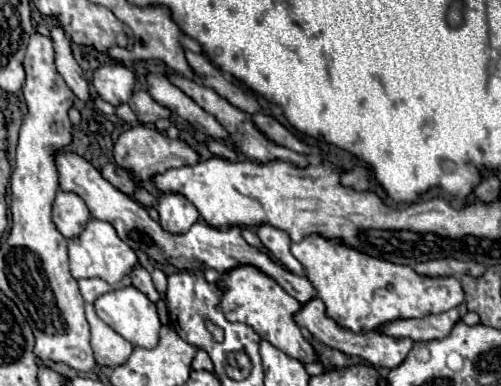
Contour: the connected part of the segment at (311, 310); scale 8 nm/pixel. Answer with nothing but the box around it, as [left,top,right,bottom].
[296,298,414,368]

